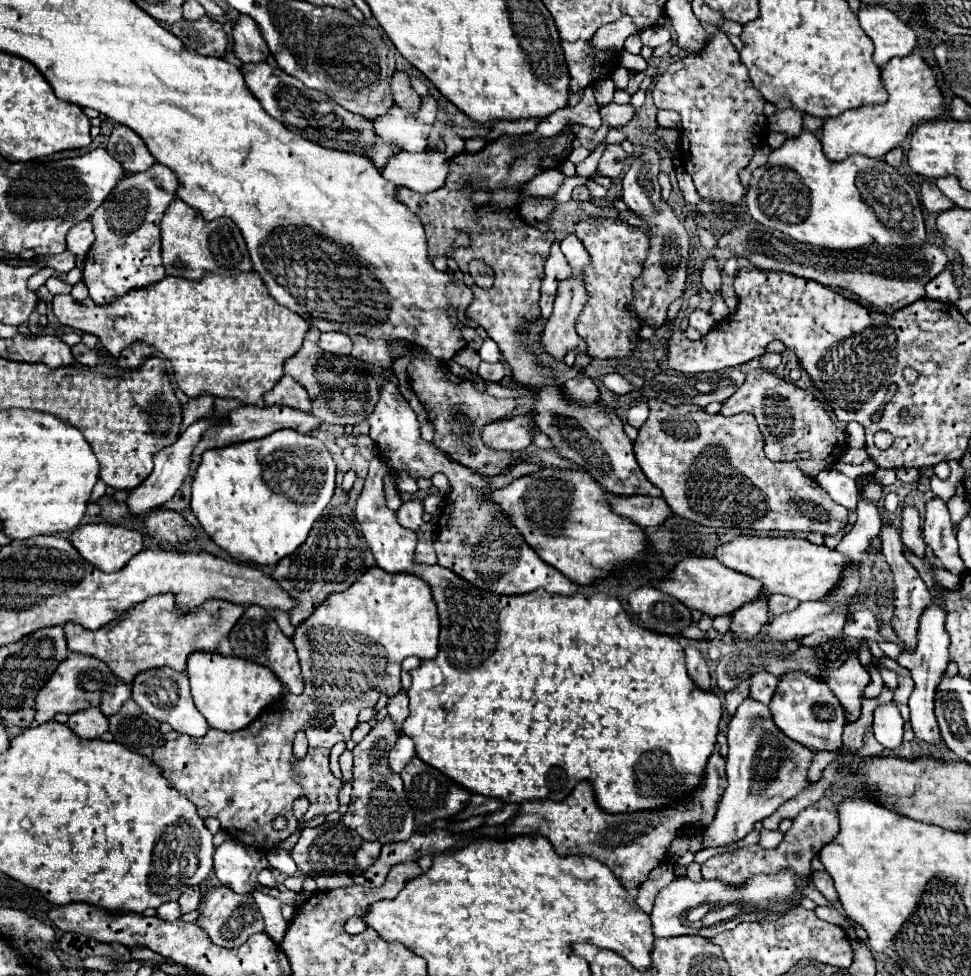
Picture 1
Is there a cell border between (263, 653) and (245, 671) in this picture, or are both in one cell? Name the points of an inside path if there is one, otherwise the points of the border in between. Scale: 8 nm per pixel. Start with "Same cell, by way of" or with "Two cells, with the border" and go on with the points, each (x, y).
Two cells, with the border (233, 656), (268, 667), (278, 676), (287, 692)

